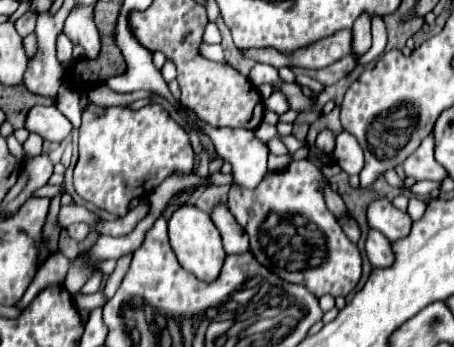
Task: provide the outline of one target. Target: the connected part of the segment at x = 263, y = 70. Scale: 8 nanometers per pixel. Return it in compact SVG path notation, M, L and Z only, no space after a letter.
M255 64L255 66L249 70L247 78L249 78L255 86L271 84L271 86L275 86L275 88L283 94L283 80L279 78L279 74L277 74L277 70L275 70L273 66L267 66L267 64Z

